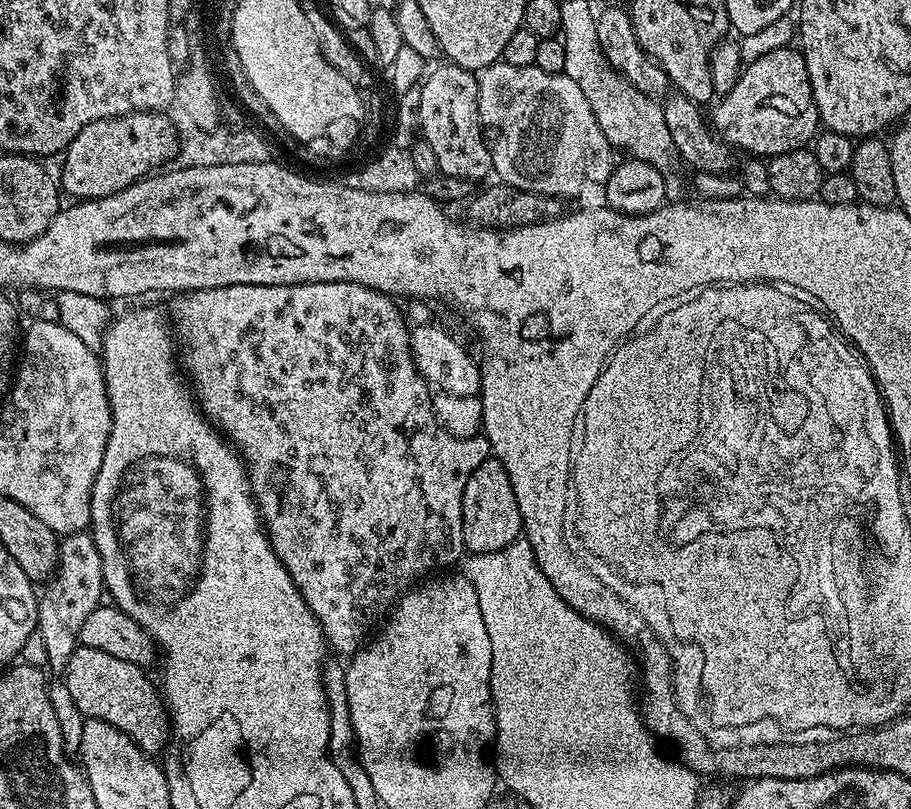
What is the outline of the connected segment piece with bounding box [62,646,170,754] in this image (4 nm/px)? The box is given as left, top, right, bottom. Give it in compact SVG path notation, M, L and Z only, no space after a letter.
M80 646L70 658L62 679L70 690L70 698L74 698L74 706L78 706L85 718L108 722L122 730L142 752L163 753L170 740L170 713L161 689L152 685L148 675L145 669L122 662L122 658L114 658L114 654Z

